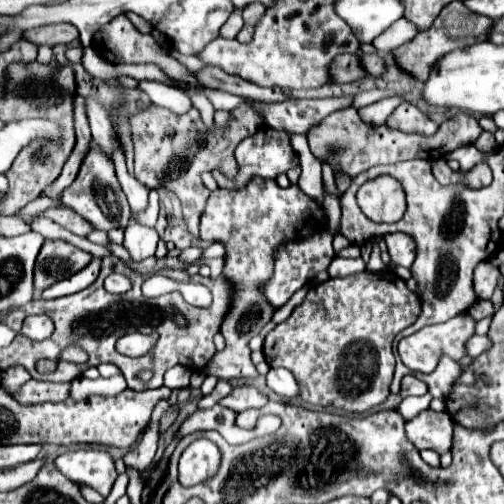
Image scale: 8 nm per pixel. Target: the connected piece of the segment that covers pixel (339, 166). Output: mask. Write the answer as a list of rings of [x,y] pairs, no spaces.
[[[350,107],[344,111],[330,113],[318,125],[314,125],[308,131],[308,143],[310,143],[312,155],[320,163],[328,163],[334,171],[342,171],[344,175],[354,179],[362,171],[376,167],[376,165],[394,165],[400,161],[416,159],[416,157],[428,159],[428,161],[440,159],[446,153],[450,153],[462,145],[474,143],[480,135],[482,135],[482,127],[468,113],[456,113],[454,117],[446,119],[434,135],[426,137],[426,135],[418,135],[418,133],[404,133],[404,131],[392,129],[388,125],[380,125],[380,127],[368,125],[360,119],[358,109]]]

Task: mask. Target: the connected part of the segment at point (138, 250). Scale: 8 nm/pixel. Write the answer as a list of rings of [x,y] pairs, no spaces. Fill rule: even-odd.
[[[132,221],[124,231],[124,247],[130,251],[134,261],[144,261],[148,257],[154,257],[158,239],[160,237],[154,227],[146,227],[136,221]]]

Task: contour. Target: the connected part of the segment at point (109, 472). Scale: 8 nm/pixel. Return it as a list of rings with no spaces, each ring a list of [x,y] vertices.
[[[98,445],[66,451],[58,455],[54,463],[62,471],[62,475],[78,485],[88,485],[96,489],[102,497],[108,497],[118,477],[112,455]]]

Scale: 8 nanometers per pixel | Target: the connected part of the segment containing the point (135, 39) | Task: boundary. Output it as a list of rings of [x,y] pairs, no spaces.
[[[118,15],[118,17],[114,17],[106,27],[102,27],[102,31],[98,31],[98,35],[94,35],[92,47],[94,47],[94,51],[96,51],[102,59],[106,59],[106,61],[110,61],[110,63],[114,63],[114,65],[118,65],[118,63],[154,63],[154,65],[158,65],[170,79],[174,79],[174,81],[184,81],[184,83],[190,83],[190,85],[194,85],[194,87],[202,87],[202,85],[198,83],[198,79],[194,77],[192,71],[188,71],[182,63],[178,63],[178,59],[174,59],[166,49],[162,49],[162,47],[154,41],[152,35],[142,35],[142,33],[130,23],[130,19],[128,19],[126,15]]]

